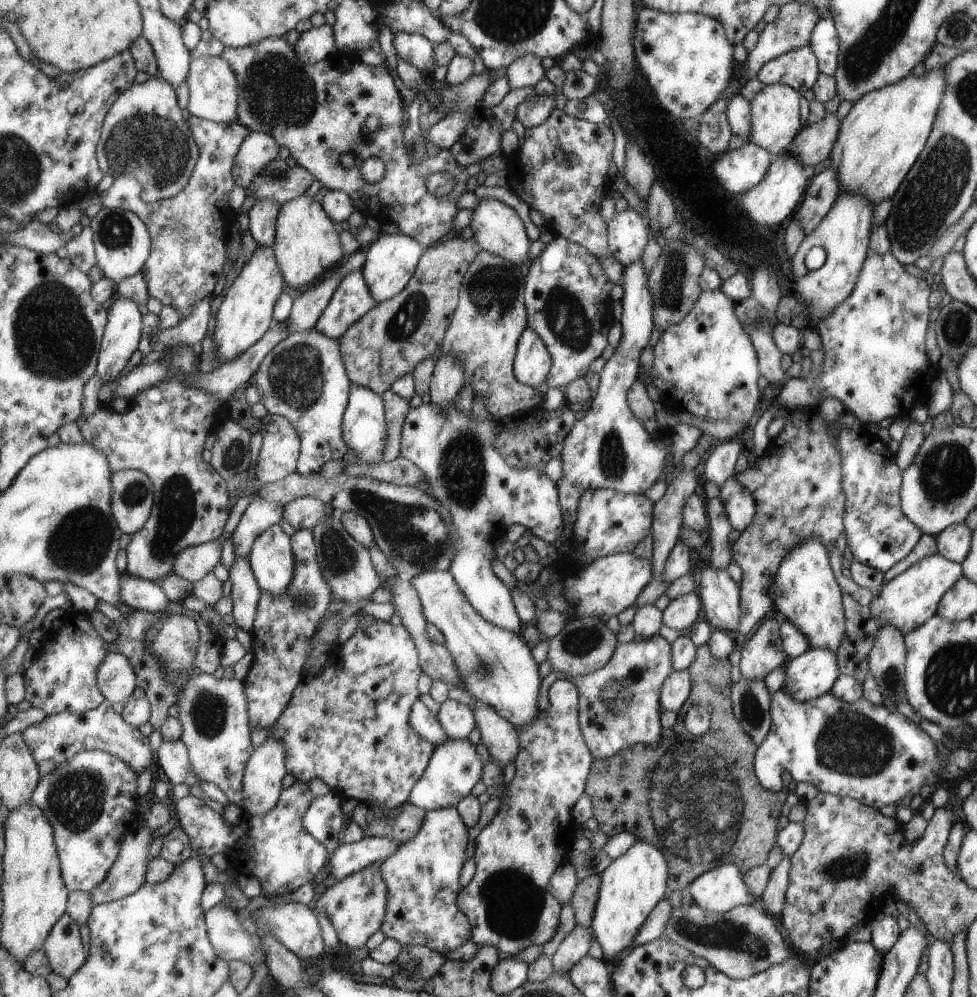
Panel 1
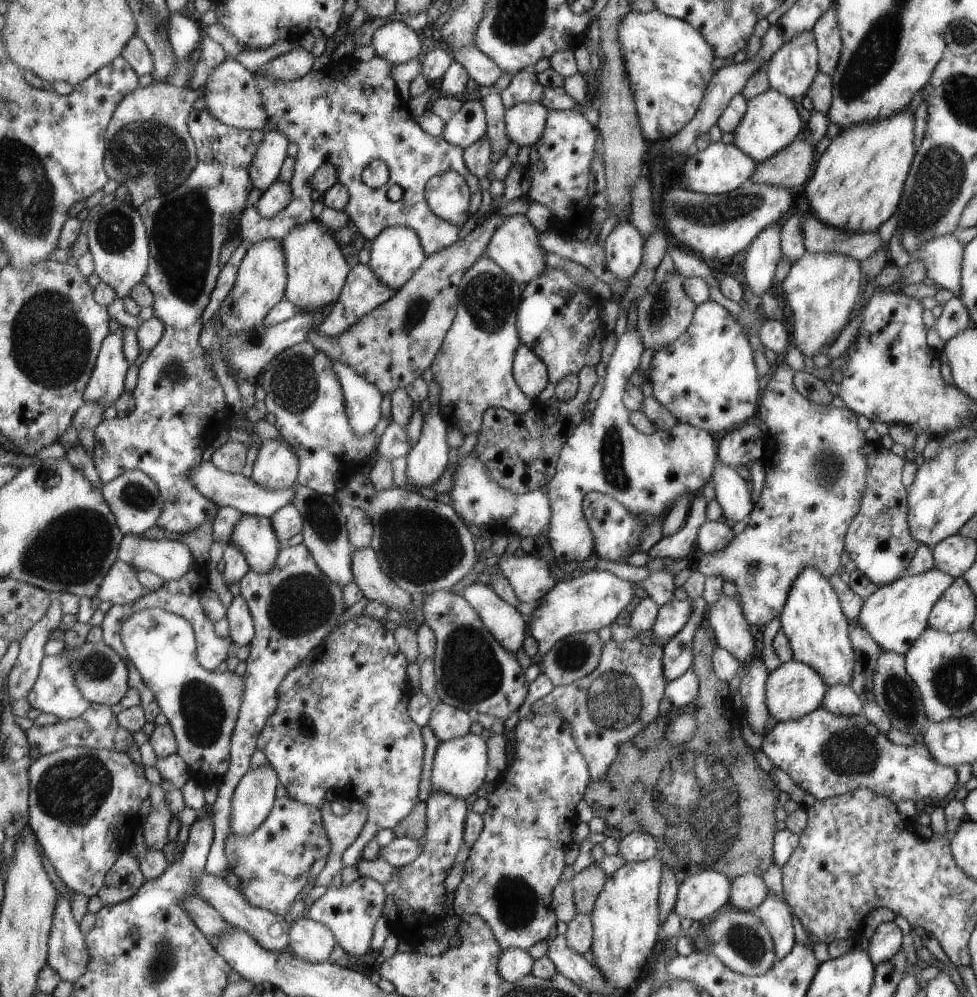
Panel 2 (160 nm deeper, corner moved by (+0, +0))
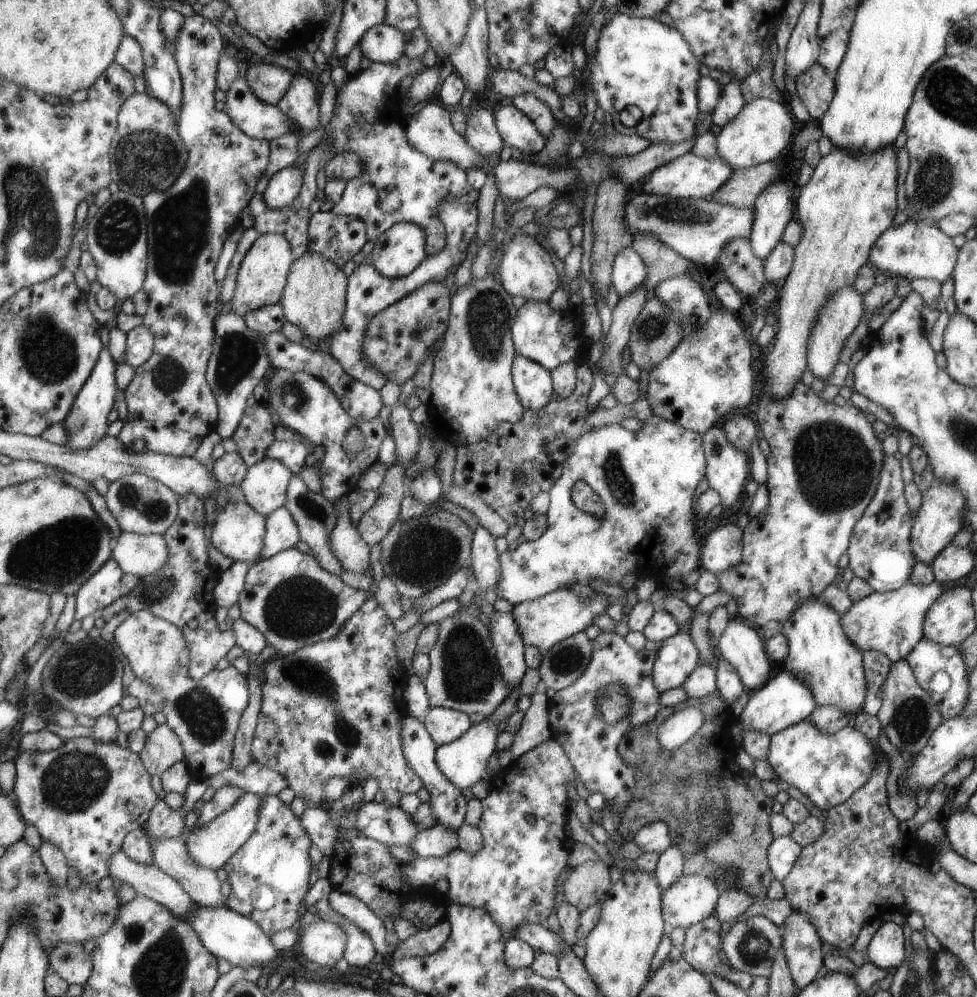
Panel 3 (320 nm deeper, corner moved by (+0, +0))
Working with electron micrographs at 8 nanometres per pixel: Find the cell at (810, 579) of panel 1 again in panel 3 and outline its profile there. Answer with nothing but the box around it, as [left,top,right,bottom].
[780,596,866,715]

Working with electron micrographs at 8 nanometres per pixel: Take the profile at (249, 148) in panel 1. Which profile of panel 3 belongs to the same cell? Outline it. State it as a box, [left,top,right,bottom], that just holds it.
[266,130,301,178]

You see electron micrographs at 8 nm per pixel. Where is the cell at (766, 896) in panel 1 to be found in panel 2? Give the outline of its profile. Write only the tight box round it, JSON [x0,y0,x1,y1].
[756,895,794,960]

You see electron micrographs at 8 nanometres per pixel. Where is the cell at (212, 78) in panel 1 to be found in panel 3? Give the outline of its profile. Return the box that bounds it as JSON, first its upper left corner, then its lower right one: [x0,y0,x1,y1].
[225,77,296,141]

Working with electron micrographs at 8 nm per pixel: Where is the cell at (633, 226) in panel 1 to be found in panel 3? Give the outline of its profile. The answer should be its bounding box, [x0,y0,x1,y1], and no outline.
[609,246,646,296]

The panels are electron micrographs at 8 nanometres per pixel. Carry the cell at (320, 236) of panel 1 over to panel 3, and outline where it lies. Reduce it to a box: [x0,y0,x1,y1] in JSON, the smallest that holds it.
[280,250,348,343]

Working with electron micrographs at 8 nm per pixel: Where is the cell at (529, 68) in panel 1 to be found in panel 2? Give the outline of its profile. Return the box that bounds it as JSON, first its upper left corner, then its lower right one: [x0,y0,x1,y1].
[500,66,544,109]

